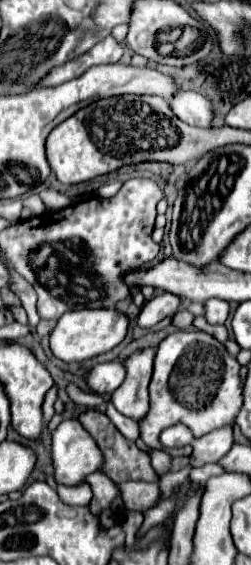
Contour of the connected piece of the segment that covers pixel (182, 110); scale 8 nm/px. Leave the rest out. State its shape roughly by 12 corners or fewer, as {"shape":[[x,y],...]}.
{"shape":[[196,91],[168,99],[188,125],[210,127],[212,103]]}

